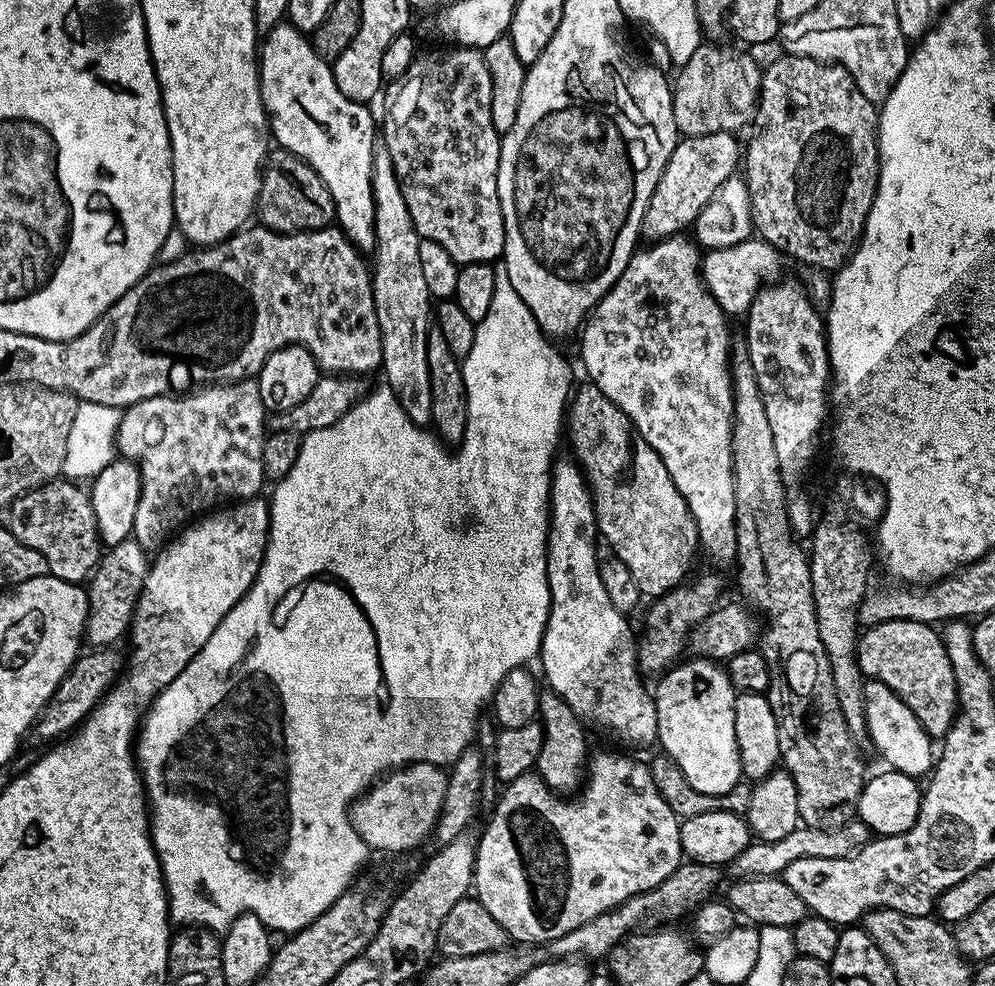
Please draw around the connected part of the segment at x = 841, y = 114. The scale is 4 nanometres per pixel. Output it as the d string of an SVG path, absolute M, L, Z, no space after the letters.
M780 54L780 57L769 68L763 69L760 77L760 99L756 101L755 124L756 133L749 138L748 144L746 140L746 147L742 152L742 176L748 184L749 200L752 202L752 218L759 239L773 244L777 252L785 257L793 256L794 259L801 260L804 264L813 264L816 270L824 270L820 268L839 270L843 264L848 263L849 253L853 251L854 245L864 232L864 223L870 214L870 206L874 202L874 194L878 186L880 162L878 159L877 105L870 98L866 98L862 90L856 88L854 78L840 64L825 64L824 61L814 58Z

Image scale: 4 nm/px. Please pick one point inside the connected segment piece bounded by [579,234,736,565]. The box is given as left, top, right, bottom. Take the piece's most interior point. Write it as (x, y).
(657, 345)

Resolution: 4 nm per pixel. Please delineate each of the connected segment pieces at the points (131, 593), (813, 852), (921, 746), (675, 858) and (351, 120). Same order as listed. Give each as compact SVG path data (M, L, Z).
M131 538L111 545L101 555L90 579L86 584L88 593L88 623L86 625L87 643L92 646L112 646L115 640L125 639L136 612L136 603L146 574L150 567L150 556L137 540Z
M853 818L841 828L810 828L801 826L794 829L786 838L773 844L753 842L749 844L738 858L734 858L726 866L726 872L736 880L747 880L749 876L780 876L786 865L798 862L798 858L842 858L852 856L868 841L873 839L874 833L863 820Z
M868 680L864 685L864 709L868 723L868 740L880 751L889 769L913 778L927 777L934 768L933 737L920 725L918 718L880 680Z
M593 751L586 764L586 779L575 798L565 798L563 795L553 792L548 787L548 783L536 774L520 776L505 787L508 789L501 794L500 801L497 802L496 809L492 812L492 821L485 826L480 840L478 836L474 896L475 899L482 902L482 906L486 906L486 910L490 910L494 922L502 925L513 941L523 942L528 946L540 946L554 938L562 938L562 934L570 934L570 930L598 918L598 914L609 912L610 909L618 907L619 904L638 895L639 892L649 892L650 889L657 888L662 881L670 878L670 874L674 874L674 870L682 862L680 850L681 817L676 816L674 810L670 810L666 798L662 798L662 794L652 777L651 767L645 761L643 764L642 761L635 760L632 757L635 755L624 755L628 756L619 756L616 752Z
M281 22L275 24L270 31L263 33L262 43L258 48L258 71L260 73L260 97L264 103L264 113L268 116L268 127L270 136L273 141L276 140L281 149L286 152L293 152L300 160L305 160L308 165L318 174L318 178L322 178L322 182L326 182L326 190L330 190L330 198L334 198L334 206L336 207L335 223L340 231L345 232L348 241L359 248L361 253L368 254L376 247L376 211L374 210L374 194L372 193L372 159L378 147L378 120L372 117L372 108L366 104L359 104L350 98L346 98L346 94L342 94L342 90L338 90L338 82L334 82L334 74L332 73L331 63L322 58L318 58L318 54L312 48L311 39L305 33L299 32L293 24Z

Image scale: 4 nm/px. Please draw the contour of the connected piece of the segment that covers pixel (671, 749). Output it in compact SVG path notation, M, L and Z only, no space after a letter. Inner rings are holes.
M688 658L688 661L677 663L668 669L659 677L660 685L654 688L654 699L656 709L658 710L658 744L663 755L669 756L678 766L678 770L682 770L682 774L686 774L686 782L690 782L690 786L694 786L694 790L698 790L702 794L714 794L721 796L729 792L736 784L741 783L742 773L740 770L740 755L738 754L738 742L734 734L734 702L738 695L735 688L732 687L732 680L728 677L727 671L717 661L706 660L703 658Z

